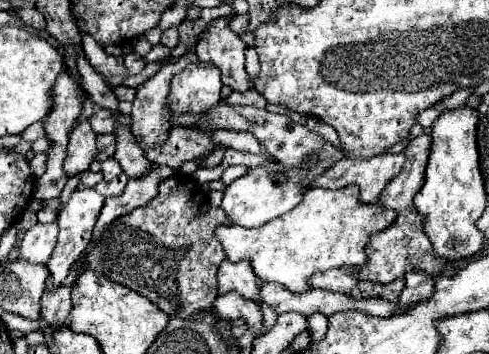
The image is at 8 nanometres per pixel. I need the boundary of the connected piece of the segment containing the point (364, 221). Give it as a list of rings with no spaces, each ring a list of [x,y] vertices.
[[[357,186],[341,190],[313,188],[301,204],[265,226],[219,226],[215,234],[231,262],[249,258],[255,274],[263,282],[283,284],[291,292],[305,292],[315,272],[335,266],[361,266],[367,260],[363,250],[369,244],[369,236],[391,226],[395,218],[395,210],[387,210],[381,204],[361,204]]]

